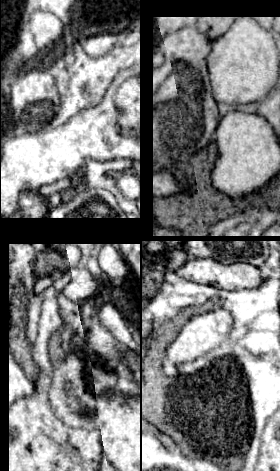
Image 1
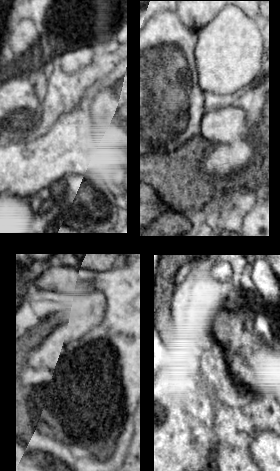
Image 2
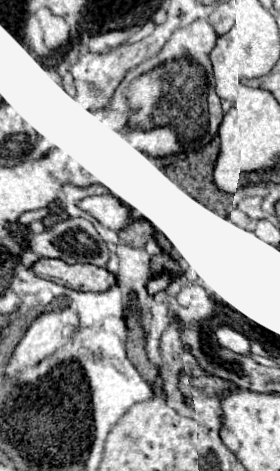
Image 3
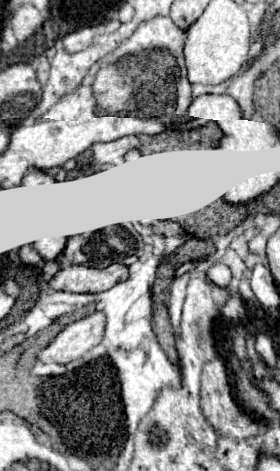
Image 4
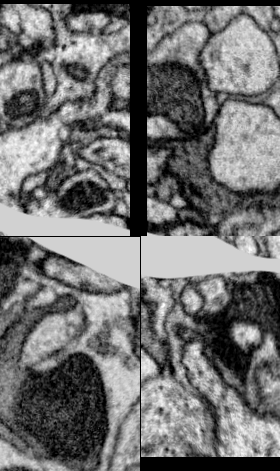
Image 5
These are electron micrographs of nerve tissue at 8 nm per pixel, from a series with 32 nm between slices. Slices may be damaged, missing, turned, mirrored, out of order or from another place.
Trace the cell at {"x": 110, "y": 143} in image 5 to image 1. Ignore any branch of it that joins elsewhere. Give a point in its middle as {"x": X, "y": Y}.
{"x": 131, "y": 186}

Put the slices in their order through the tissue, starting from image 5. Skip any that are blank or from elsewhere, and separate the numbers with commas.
5, 3, 1, 4, 2

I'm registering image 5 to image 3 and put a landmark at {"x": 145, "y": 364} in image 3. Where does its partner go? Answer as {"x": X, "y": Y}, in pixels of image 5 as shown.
{"x": 154, "y": 343}

